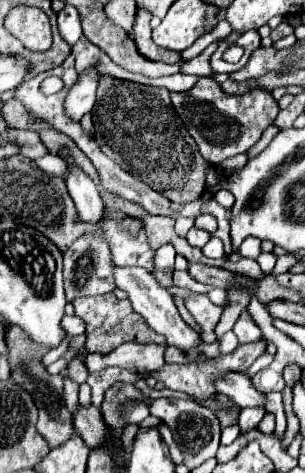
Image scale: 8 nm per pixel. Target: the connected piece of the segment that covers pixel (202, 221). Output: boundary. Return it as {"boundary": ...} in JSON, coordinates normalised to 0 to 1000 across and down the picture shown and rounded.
{"boundary":[[[659,452],[659,457],[639,461],[639,478],[679,486],[685,495],[705,495],[705,486],[711,486],[711,465],[705,465],[692,452]]]}

